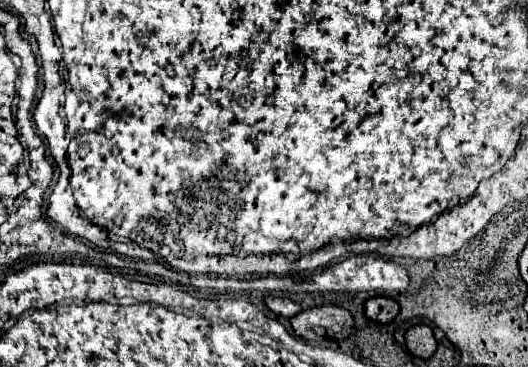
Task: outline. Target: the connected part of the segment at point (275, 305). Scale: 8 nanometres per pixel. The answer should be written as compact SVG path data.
M267 296L265 300L265 306L275 312L277 316L285 316L285 318L291 318L295 314L301 312L301 306L295 304L293 300L287 300L287 298L275 298L275 296Z

